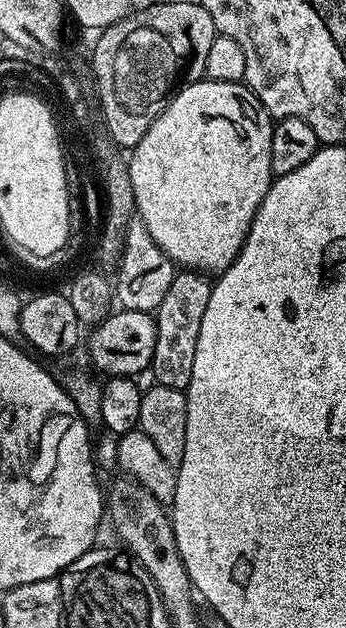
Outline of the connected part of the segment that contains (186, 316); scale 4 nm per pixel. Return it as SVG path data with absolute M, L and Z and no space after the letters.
M193 270L179 271L172 286L168 286L168 294L164 294L164 302L160 302L156 313L156 350L152 373L157 383L185 390L192 382L196 338L200 338L200 322L204 322L204 310L208 306L211 287L211 281L205 275Z

